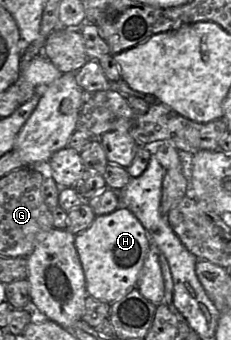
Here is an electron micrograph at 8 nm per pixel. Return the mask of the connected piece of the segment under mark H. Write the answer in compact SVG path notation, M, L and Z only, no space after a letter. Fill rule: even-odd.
M119 206L110 214L96 216L87 229L75 235L74 243L89 296L111 305L137 289L150 240L141 222L128 208Z

